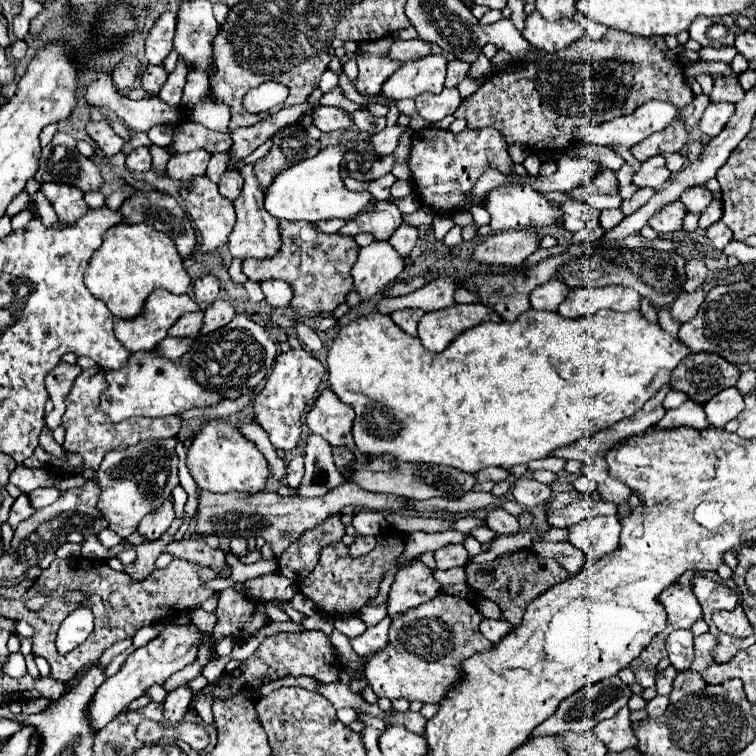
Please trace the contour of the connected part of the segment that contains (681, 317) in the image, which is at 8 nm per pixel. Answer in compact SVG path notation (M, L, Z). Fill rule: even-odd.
M705 284L703 288L697 288L693 294L681 294L681 296L673 302L673 306L671 306L673 318L675 318L677 322L681 322L681 324L687 322L687 320L691 320L691 318L697 314L701 302L705 300L707 288L709 288L709 284Z

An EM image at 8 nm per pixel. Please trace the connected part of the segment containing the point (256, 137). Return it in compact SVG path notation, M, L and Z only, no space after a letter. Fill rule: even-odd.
M317 88L315 94L311 94L309 102L305 104L299 104L299 106L289 106L289 108L283 108L267 118L263 118L261 122L257 122L255 126L249 126L249 128L239 128L235 132L231 132L231 138L233 138L233 146L229 150L231 158L227 162L227 170L235 170L237 164L247 158L255 148L259 148L265 140L269 140L275 132L279 132L281 128L297 122L315 102L319 102L319 98L323 96L323 92Z

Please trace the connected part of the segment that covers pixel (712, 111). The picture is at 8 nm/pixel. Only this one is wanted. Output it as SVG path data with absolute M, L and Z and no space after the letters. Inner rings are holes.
M711 102L699 120L699 130L707 136L717 136L725 128L729 118L733 116L733 110L735 110L733 104L723 104L723 102L713 104Z

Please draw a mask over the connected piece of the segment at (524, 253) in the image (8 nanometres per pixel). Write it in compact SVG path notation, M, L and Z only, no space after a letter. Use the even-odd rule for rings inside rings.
M511 230L487 236L473 254L473 260L483 264L521 266L527 256L539 248L539 234L535 230Z

